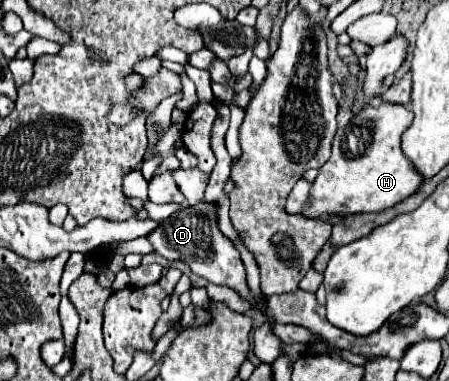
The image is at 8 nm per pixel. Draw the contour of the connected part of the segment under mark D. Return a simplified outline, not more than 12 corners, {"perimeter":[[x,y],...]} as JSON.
{"perimeter":[[215,203],[175,211],[147,235],[167,261],[255,305]]}

